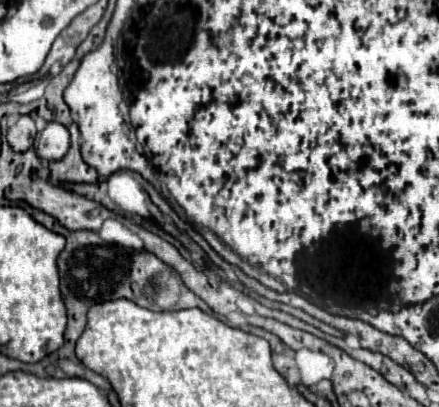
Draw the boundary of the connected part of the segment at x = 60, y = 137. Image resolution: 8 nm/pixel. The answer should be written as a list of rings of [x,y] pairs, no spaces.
[[[50,122],[42,130],[38,142],[34,144],[36,154],[42,160],[50,160],[50,162],[52,160],[62,160],[66,156],[68,148],[70,148],[70,132],[58,122]]]

